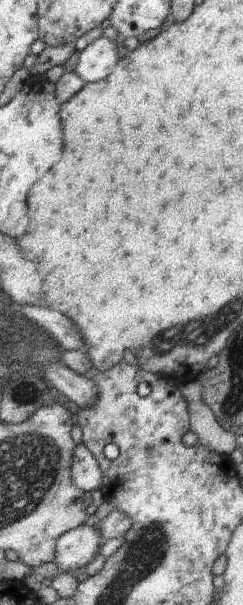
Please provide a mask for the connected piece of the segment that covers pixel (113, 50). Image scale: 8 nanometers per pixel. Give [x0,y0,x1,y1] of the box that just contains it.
[75,36,120,83]

